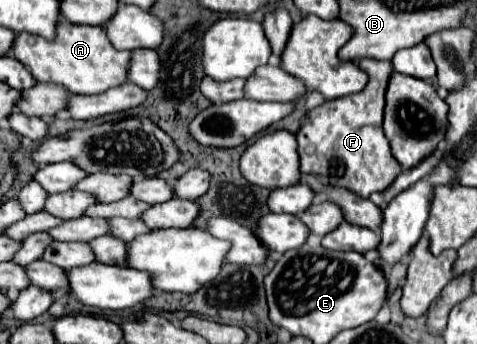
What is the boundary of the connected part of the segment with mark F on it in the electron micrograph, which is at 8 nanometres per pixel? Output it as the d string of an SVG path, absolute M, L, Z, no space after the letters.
M365 58L359 62L359 68L369 76L367 86L357 94L327 100L309 110L307 122L297 132L297 142L301 172L321 174L331 186L341 186L359 194L361 198L369 198L373 192L383 192L395 180L401 166L395 162L389 140L381 128L391 62L375 62Z

